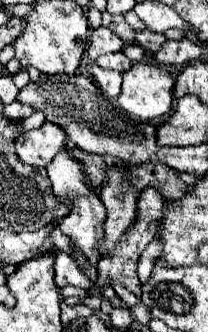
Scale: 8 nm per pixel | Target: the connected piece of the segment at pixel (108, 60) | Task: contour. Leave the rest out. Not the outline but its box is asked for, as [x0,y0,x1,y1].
[96,51,132,71]

